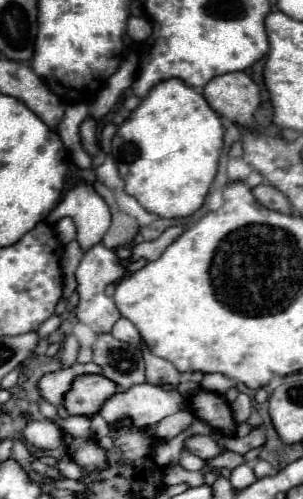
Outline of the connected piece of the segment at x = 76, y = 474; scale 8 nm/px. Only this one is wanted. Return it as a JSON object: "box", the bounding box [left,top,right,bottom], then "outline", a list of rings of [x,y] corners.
{"box":[56,459,84,479],"outline":[[[64,459],[64,461],[58,461],[56,463],[56,467],[62,471],[62,475],[64,477],[68,477],[68,479],[82,479],[84,477],[84,473],[82,473],[82,469],[74,463],[74,461],[68,461],[68,459]]]}

